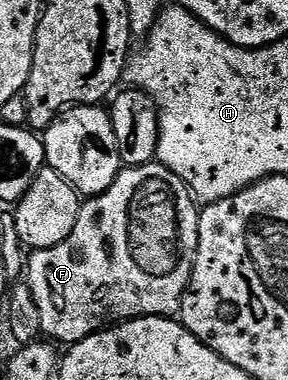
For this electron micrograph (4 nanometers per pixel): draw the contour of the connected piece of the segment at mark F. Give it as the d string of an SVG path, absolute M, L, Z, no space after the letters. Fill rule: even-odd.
M131 165L122 168L121 174L115 179L115 183L111 183L111 187L107 187L107 191L97 197L88 198L82 204L79 219L75 219L75 231L71 231L71 235L67 235L63 243L28 254L27 284L39 306L39 316L43 319L41 331L46 338L68 347L87 339L92 333L99 333L102 329L122 321L132 321L134 317L174 316L174 306L172 309L169 305L156 305L157 296L162 293L165 297L184 298L197 263L187 263L185 269L179 269L179 263L197 261L197 257L173 257L173 249L177 249L177 245L171 245L171 271L163 275L149 273L135 259L131 231L133 227L129 225L129 219L133 217L133 203L141 195L139 191L143 191L151 181L161 181L167 187L167 191L155 193L153 197L155 207L157 201L163 201L163 211L167 213L167 195L169 191L173 191L173 197L177 201L177 205L173 207L173 219L177 219L177 215L183 215L183 211L199 211L198 202L183 183L183 179L179 179L179 175L172 173L165 165Z

